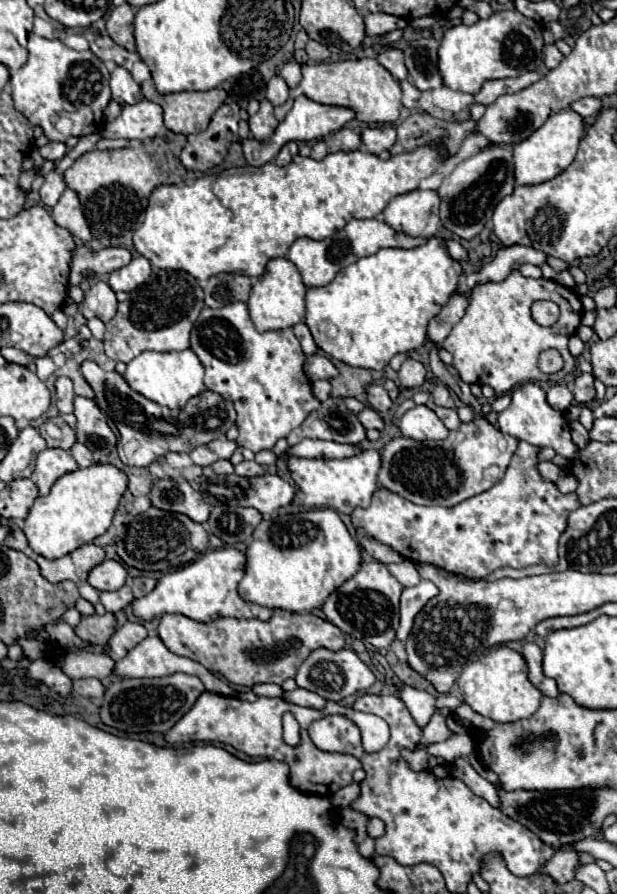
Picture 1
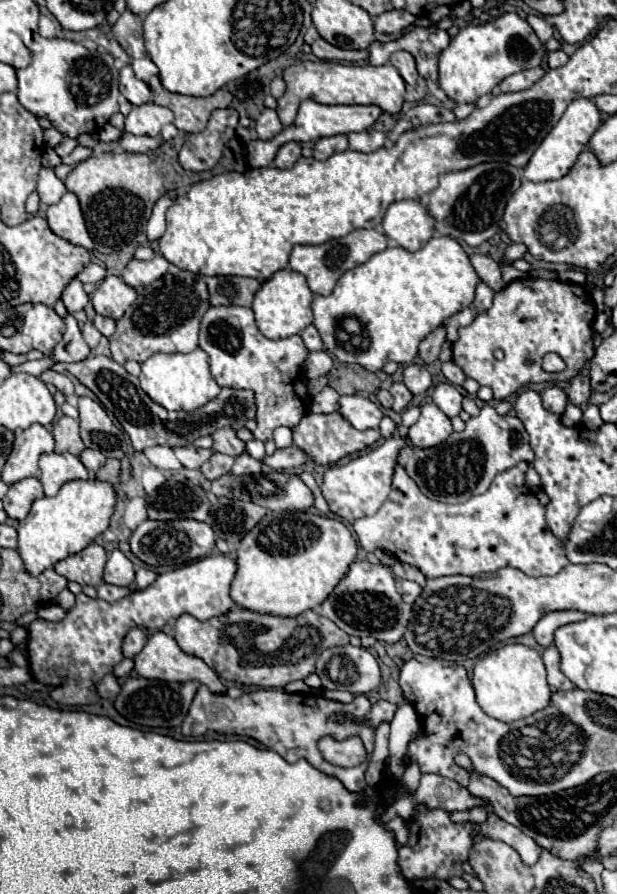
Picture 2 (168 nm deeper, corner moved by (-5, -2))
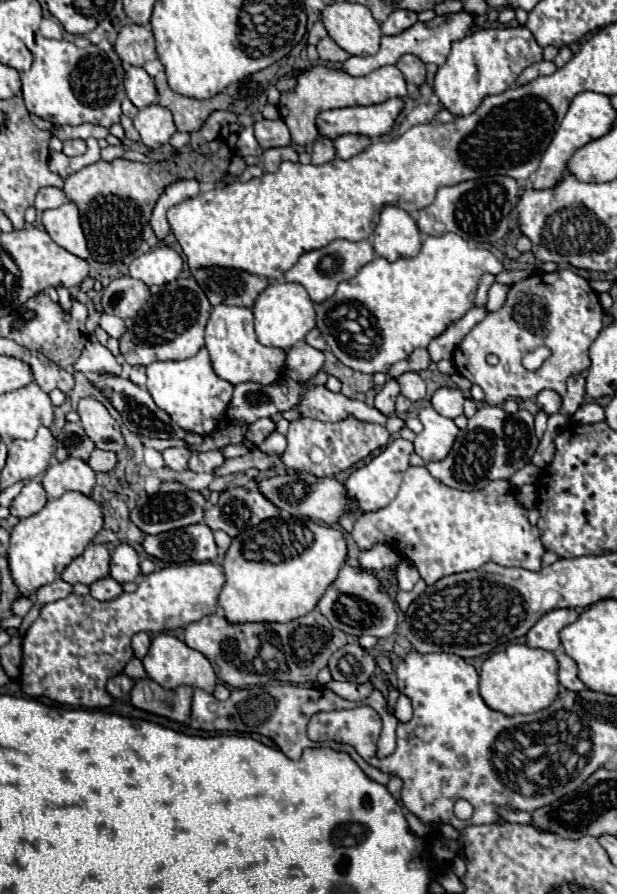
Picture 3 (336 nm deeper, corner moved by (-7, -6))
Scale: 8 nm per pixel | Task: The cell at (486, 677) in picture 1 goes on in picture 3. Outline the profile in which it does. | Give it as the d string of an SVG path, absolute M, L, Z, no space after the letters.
M510 645L506 651L494 653L480 669L480 695L484 703L508 717L528 715L546 709L558 697L558 661L550 651L532 649L528 645Z

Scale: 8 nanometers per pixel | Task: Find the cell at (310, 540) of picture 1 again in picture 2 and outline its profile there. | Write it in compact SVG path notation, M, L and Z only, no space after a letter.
M268 511L238 545L238 569L230 585L230 597L248 611L296 617L314 609L332 593L332 587L348 571L348 563L356 559L356 551L352 533L338 519L314 515L312 511Z

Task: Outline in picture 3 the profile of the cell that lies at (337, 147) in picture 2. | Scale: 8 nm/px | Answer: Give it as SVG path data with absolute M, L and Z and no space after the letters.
M320 137L320 139L314 141L314 147L312 147L312 163L314 165L328 163L334 157L336 157L336 149L334 149L334 141L332 139Z

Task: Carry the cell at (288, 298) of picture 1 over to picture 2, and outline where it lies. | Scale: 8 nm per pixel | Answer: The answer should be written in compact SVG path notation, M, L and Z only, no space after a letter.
M282 269L276 271L268 281L264 281L262 287L256 291L252 311L256 315L256 325L264 337L284 339L302 333L312 323L310 303L312 303L312 291L308 289L306 279L292 269Z

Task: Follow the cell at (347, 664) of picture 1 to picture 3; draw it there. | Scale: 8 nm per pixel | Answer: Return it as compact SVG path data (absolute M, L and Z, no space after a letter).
M346 645L328 659L328 669L334 681L348 681L362 685L370 681L376 663L370 657L370 653L366 653L360 645Z

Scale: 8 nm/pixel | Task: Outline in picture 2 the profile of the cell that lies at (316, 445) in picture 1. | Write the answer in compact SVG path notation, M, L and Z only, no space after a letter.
M296 447L276 449L272 455L266 455L262 459L264 465L268 465L268 467L272 467L276 471L288 471L288 473L294 473L296 467L300 467L306 461L310 461L308 455L304 455L304 451L300 451Z

